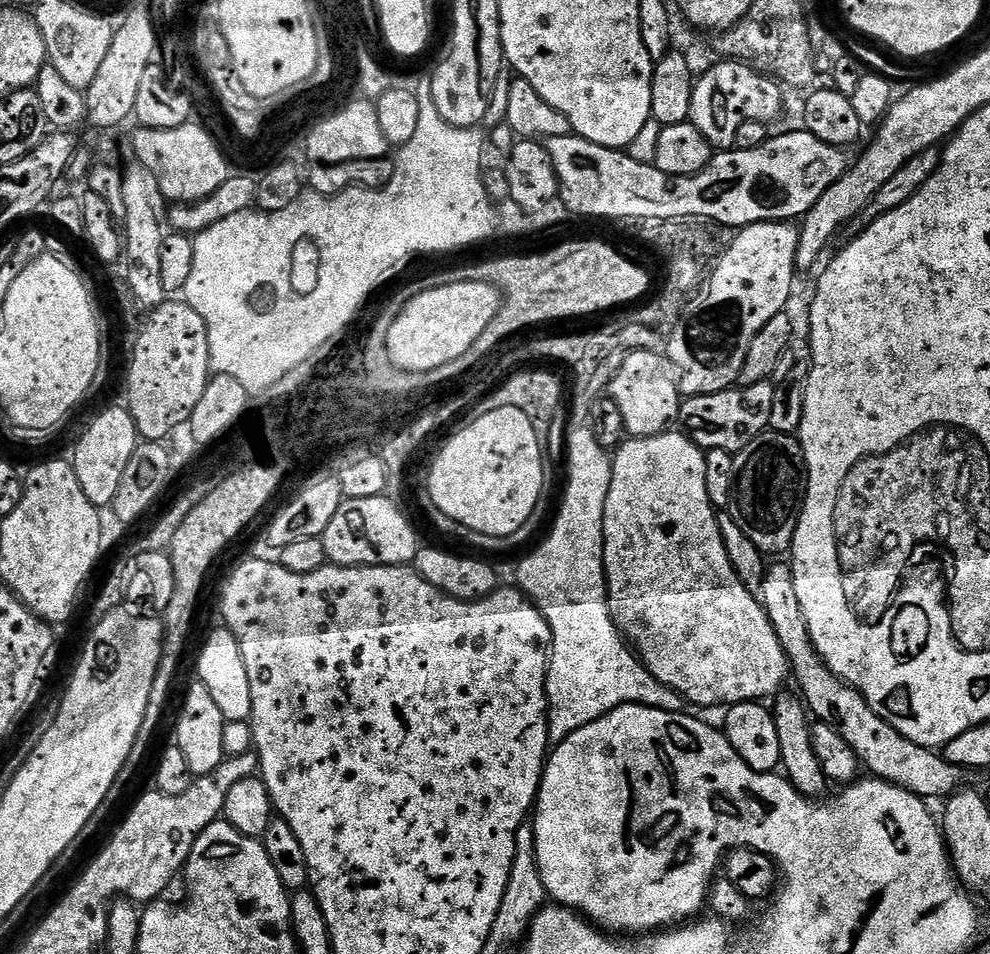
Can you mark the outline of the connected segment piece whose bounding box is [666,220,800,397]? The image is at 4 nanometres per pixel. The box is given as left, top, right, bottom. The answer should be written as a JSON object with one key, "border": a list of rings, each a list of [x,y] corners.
{"border":[[[771,220],[761,224],[748,224],[735,233],[729,248],[721,251],[720,258],[712,269],[707,281],[708,293],[700,301],[693,303],[690,315],[680,317],[673,332],[667,333],[668,352],[666,359],[676,374],[676,383],[685,397],[705,396],[733,387],[742,374],[742,362],[746,362],[746,350],[758,335],[758,330],[774,318],[774,314],[785,311],[792,296],[792,283],[798,269],[796,255],[800,241],[800,228],[795,223]]]}

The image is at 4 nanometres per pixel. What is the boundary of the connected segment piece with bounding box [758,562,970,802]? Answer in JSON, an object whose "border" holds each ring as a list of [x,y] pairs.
{"border":[[[769,563],[765,567],[758,599],[764,607],[764,612],[770,618],[770,626],[774,626],[774,634],[778,634],[782,650],[788,658],[791,675],[794,680],[796,676],[796,684],[801,692],[799,695],[809,713],[819,723],[829,724],[834,730],[838,730],[838,734],[846,738],[850,750],[858,754],[861,765],[867,771],[869,768],[872,771],[869,773],[875,779],[885,780],[888,784],[904,788],[928,802],[933,802],[932,800],[938,799],[939,796],[941,798],[955,796],[967,785],[964,783],[970,776],[969,769],[954,766],[935,748],[927,748],[918,742],[910,742],[910,738],[894,730],[890,722],[882,719],[868,705],[866,698],[857,688],[851,688],[828,669],[810,638],[806,614],[798,598],[798,586],[794,582],[791,563]]]}

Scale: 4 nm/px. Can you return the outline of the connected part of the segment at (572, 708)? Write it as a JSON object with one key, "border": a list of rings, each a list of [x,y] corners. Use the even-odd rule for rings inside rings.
{"border":[[[595,431],[576,432],[568,440],[568,489],[564,492],[564,505],[560,508],[560,513],[556,516],[556,525],[552,528],[552,533],[544,540],[541,548],[536,548],[520,564],[520,569],[516,572],[515,583],[519,591],[523,592],[529,600],[535,604],[536,609],[546,618],[546,622],[552,631],[552,643],[550,645],[550,659],[548,661],[548,715],[546,723],[548,726],[548,739],[552,742],[559,742],[579,730],[582,726],[590,726],[595,720],[600,720],[604,716],[609,716],[615,708],[621,708],[623,704],[641,704],[647,708],[657,708],[667,712],[684,712],[686,701],[672,688],[667,688],[658,678],[650,674],[650,670],[634,655],[633,649],[622,639],[619,628],[612,620],[612,615],[608,609],[608,581],[604,579],[604,507],[606,506],[606,494],[610,490],[612,481],[612,460],[609,453],[596,439]]]}

